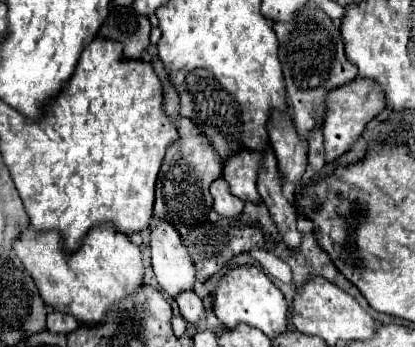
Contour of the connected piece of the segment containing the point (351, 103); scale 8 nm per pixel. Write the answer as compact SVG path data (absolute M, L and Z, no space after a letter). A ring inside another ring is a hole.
M357 76L355 80L335 88L335 90L329 90L329 94L323 102L325 102L325 108L327 108L327 116L323 120L325 160L327 162L345 154L355 144L355 140L361 136L367 122L371 122L385 108L383 88L377 82L371 82L369 78L361 78L361 76Z

